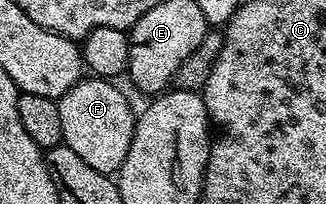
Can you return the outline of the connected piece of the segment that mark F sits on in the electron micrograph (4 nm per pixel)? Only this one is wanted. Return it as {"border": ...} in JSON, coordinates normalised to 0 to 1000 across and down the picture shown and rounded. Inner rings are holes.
{"border":[[[255,377],[206,456],[175,490],[181,598],[193,613],[190,706],[224,735],[279,828],[304,828],[304,848],[337,868],[356,863],[377,809],[377,770],[390,770],[390,730],[402,730],[402,672],[414,598],[414,539],[396,510],[396,485],[359,431],[356,402],[307,377]]]}

